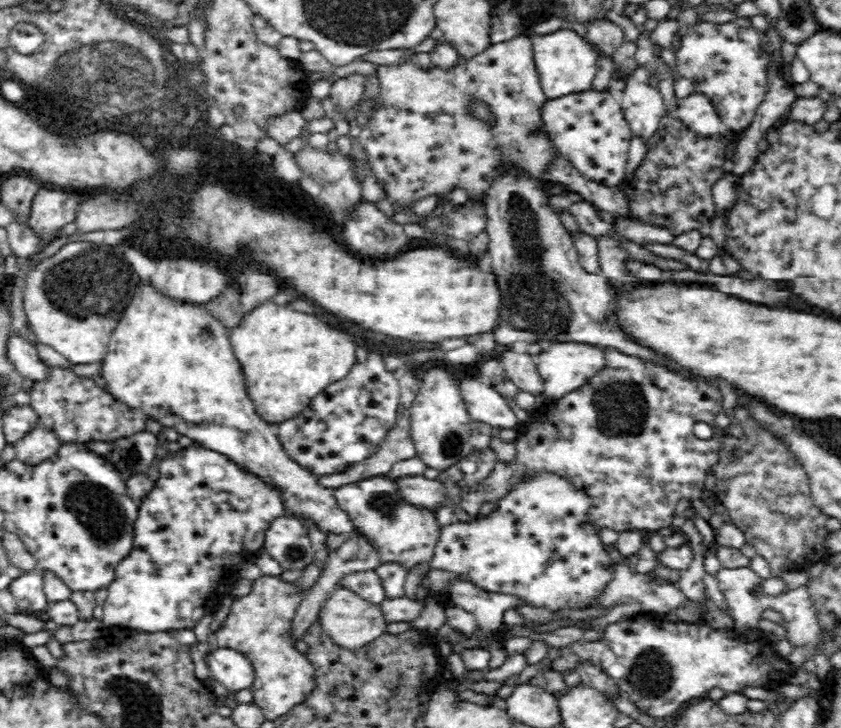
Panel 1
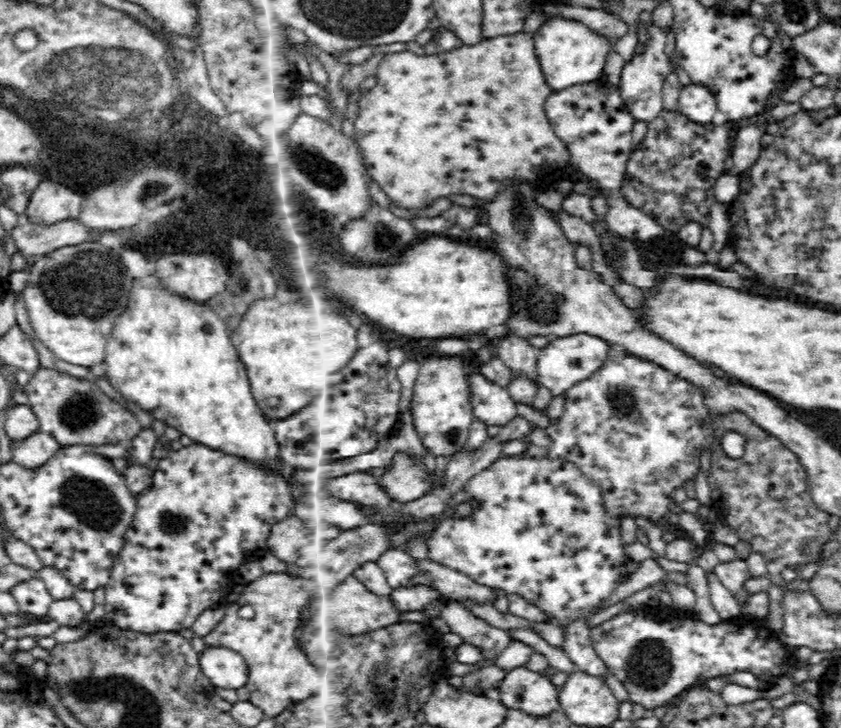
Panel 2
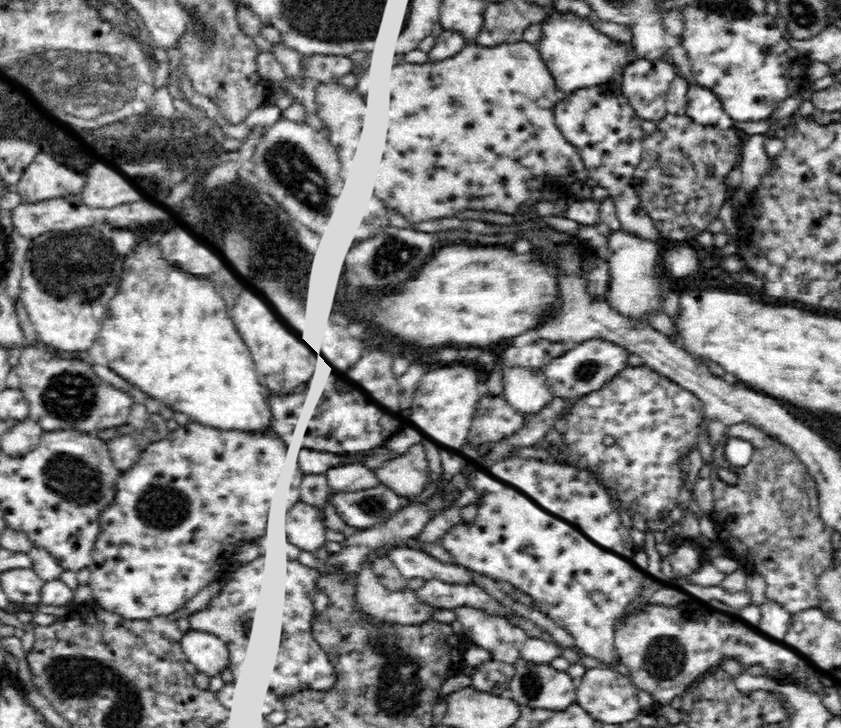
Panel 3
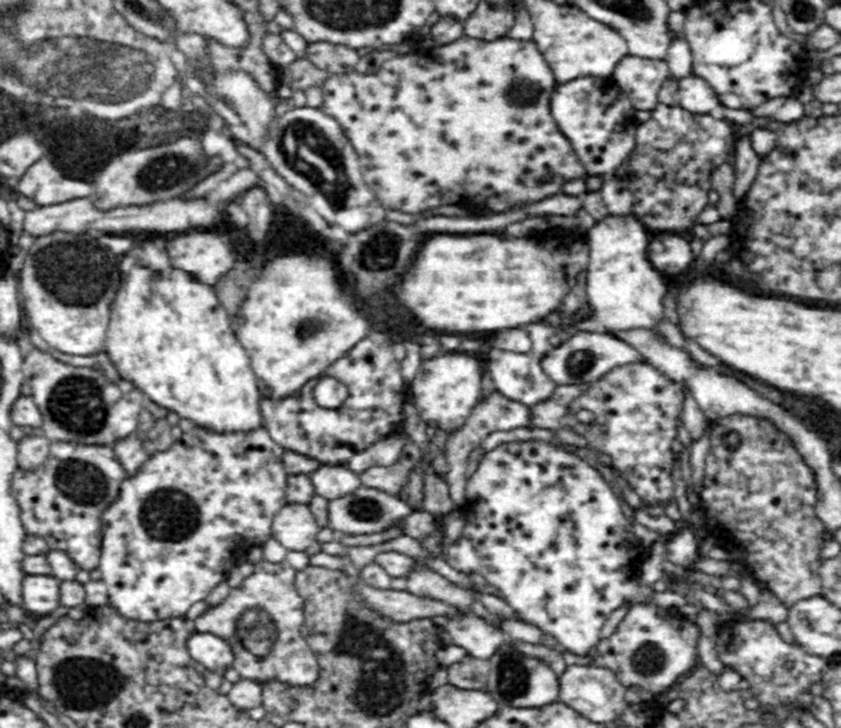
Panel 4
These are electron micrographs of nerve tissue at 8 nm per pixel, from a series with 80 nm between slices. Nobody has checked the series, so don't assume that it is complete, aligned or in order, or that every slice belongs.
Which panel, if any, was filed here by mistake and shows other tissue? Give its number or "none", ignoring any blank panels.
none

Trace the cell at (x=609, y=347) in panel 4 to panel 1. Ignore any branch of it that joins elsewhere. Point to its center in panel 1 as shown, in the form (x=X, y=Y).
(x=565, y=367)

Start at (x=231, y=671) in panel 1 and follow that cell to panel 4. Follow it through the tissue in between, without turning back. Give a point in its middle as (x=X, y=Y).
(x=210, y=651)

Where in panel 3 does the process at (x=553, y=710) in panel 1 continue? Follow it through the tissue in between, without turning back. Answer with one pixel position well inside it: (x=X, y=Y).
(x=534, y=685)

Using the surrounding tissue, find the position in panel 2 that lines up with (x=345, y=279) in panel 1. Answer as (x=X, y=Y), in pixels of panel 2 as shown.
(x=345, y=275)

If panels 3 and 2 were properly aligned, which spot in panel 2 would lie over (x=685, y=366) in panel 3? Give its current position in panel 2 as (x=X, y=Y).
(x=676, y=355)

